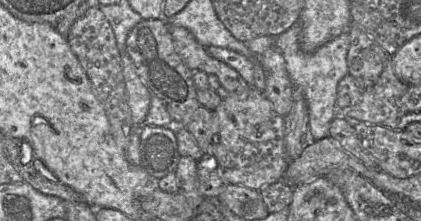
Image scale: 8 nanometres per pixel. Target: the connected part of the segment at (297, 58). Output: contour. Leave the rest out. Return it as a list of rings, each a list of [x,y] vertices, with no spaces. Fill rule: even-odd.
[[[298,19],[285,32],[274,38],[274,44],[285,59],[286,69],[293,85],[301,89],[307,102],[309,141],[319,141],[329,136],[330,123],[337,115],[337,86],[339,81],[348,74],[347,53],[350,37],[348,31],[345,31],[314,52],[305,53],[299,46],[301,30]]]

